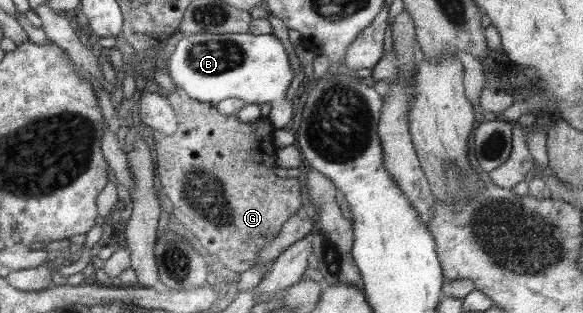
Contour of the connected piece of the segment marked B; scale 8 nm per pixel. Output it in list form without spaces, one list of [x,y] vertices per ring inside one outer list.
[[[248,31],[239,34],[184,33],[181,36],[170,59],[165,63],[165,69],[172,83],[182,88],[190,98],[211,105],[229,98],[240,99],[246,104],[268,103],[271,108],[266,118],[274,125],[274,129],[282,129],[290,121],[292,107],[290,100],[286,100],[286,89],[292,81],[292,68],[286,51],[274,35],[252,34]]]

